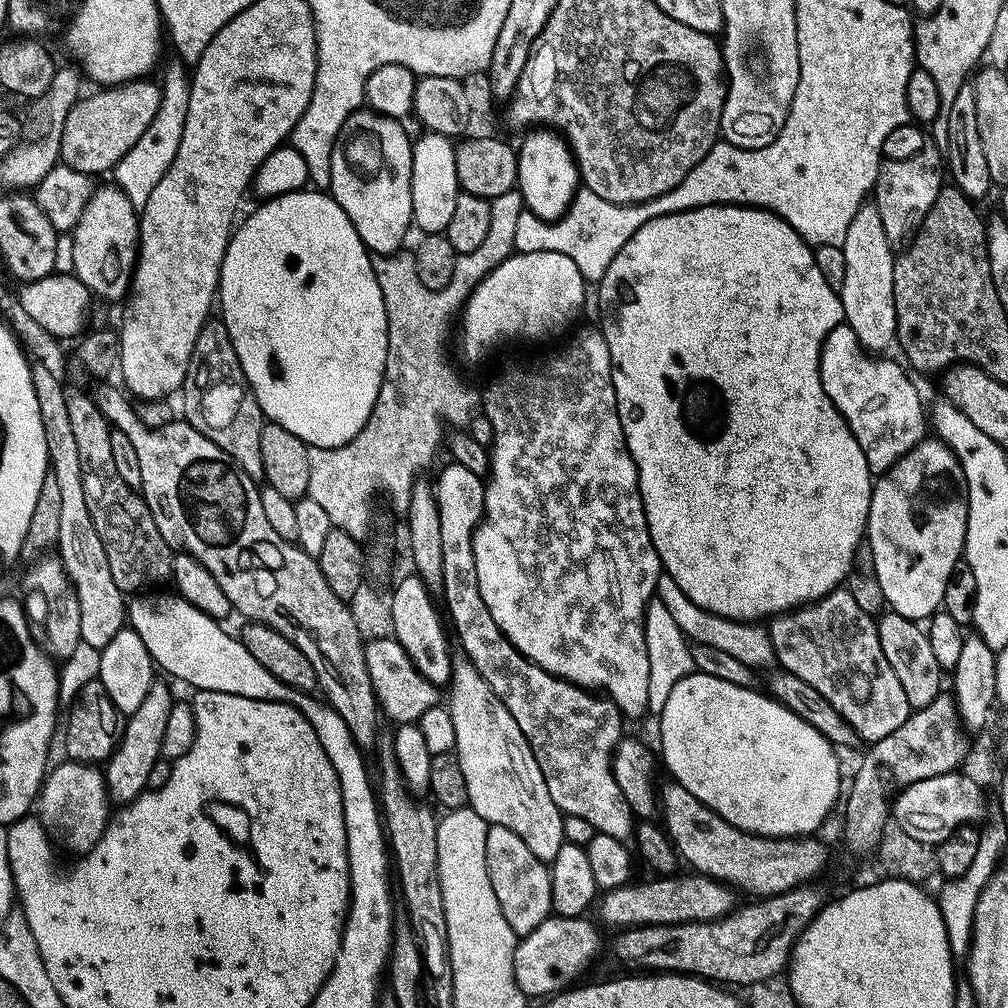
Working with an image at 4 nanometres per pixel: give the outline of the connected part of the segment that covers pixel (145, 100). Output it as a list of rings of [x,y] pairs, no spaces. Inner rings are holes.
[[[148,78],[133,80],[130,84],[108,86],[96,90],[93,96],[81,98],[70,110],[62,135],[60,159],[63,167],[93,178],[99,178],[103,172],[115,173],[122,158],[126,158],[126,154],[138,146],[142,134],[150,130],[150,122],[158,118],[164,94],[161,85],[152,82]]]

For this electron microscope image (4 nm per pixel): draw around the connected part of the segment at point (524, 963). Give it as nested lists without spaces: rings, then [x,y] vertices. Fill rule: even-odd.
[[[550,918],[546,922],[542,922],[542,926],[538,926],[538,930],[534,930],[534,934],[523,937],[517,943],[516,957],[514,958],[516,981],[525,996],[529,998],[535,998],[535,996],[555,997],[557,994],[571,989],[577,983],[575,980],[595,962],[599,952],[600,932],[588,921],[588,918],[575,920]]]

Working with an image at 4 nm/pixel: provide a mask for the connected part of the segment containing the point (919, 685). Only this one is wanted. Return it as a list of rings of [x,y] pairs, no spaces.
[[[891,610],[879,617],[878,627],[886,662],[890,662],[894,674],[898,674],[898,682],[902,682],[902,690],[906,690],[906,702],[910,702],[913,710],[930,706],[945,691],[946,672],[938,666],[927,631],[917,621],[902,618],[902,614]]]

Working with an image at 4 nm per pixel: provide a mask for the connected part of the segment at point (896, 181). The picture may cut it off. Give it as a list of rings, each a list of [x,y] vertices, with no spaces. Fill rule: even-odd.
[[[932,144],[926,145],[906,160],[888,159],[881,165],[874,189],[874,203],[879,208],[886,234],[894,246],[904,246],[915,239],[925,218],[946,186],[943,153]]]

